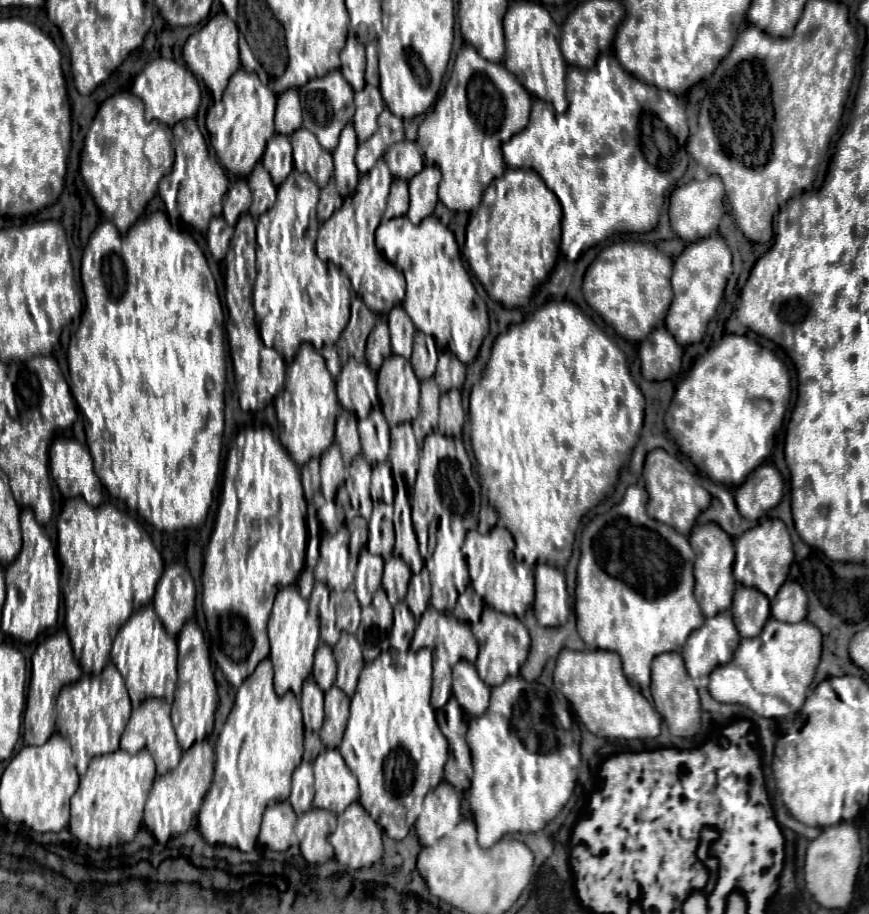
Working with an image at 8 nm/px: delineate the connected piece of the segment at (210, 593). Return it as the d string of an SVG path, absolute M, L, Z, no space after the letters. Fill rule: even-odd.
M267 426L256 429L254 435L253 428L237 434L229 447L223 475L221 503L204 554L202 599L211 632L211 656L229 684L239 688L255 666L269 656L267 624L277 588L295 584L303 570L307 505L299 468Z

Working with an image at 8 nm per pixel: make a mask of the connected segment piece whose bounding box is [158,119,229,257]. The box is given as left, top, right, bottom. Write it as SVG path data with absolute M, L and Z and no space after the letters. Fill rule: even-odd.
M185 119L178 122L172 128L172 133L172 144L175 154L174 165L171 173L163 177L160 181L158 195L165 203L166 213L175 230L182 232L187 230L187 233L193 237L195 237L195 235L201 235L201 237L195 237L195 240L207 257L210 252L208 251L205 236L207 228L209 228L209 220L211 220L213 216L221 216L221 202L223 202L223 196L227 194L229 180L227 180L227 174L225 174L225 170L221 168L216 158L209 154L207 143L194 119Z

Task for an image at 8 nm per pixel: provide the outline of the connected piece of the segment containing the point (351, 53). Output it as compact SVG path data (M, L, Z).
M353 34L341 52L341 74L353 90L365 86L365 46Z

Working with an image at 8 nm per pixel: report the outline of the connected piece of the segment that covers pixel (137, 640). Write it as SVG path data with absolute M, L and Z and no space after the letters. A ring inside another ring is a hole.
M153 606L133 612L131 620L127 620L127 624L117 632L111 660L127 682L133 708L137 708L145 698L165 698L173 694L177 682L177 640L165 632Z

